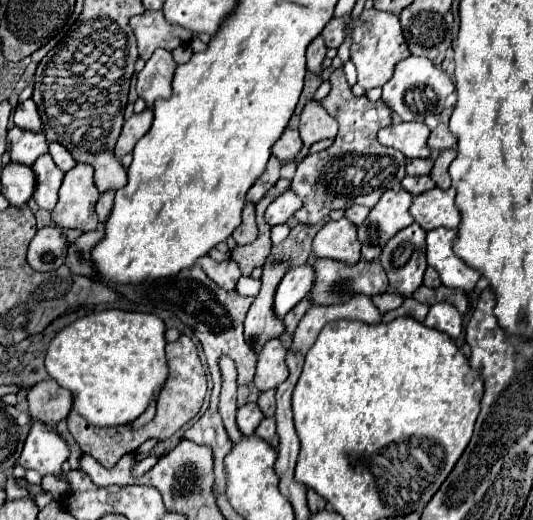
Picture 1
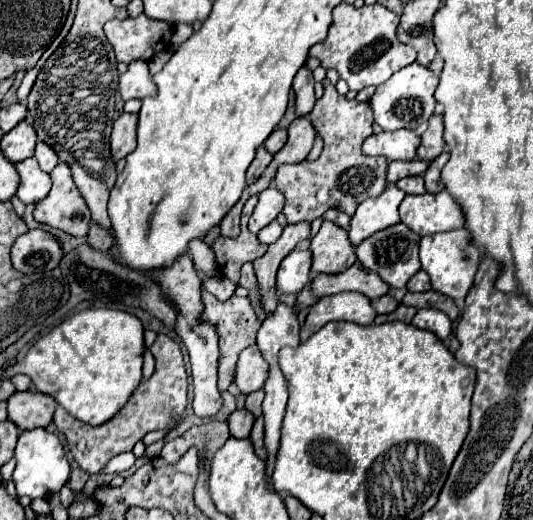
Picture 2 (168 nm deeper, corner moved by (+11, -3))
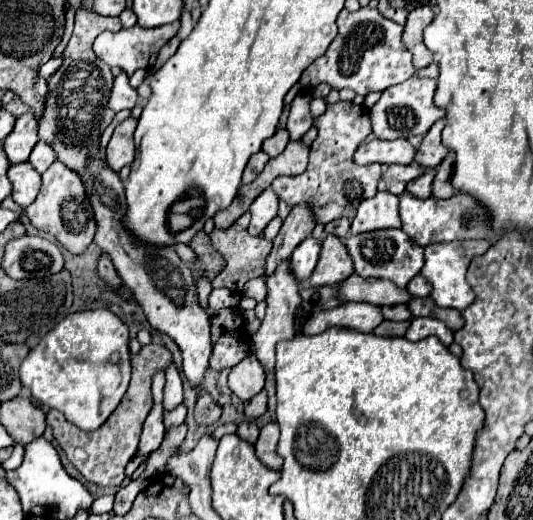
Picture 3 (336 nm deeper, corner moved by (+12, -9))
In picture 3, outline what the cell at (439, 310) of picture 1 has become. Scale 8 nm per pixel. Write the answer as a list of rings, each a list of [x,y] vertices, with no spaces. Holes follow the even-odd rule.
[[[428,316],[428,318],[412,318],[412,324],[410,324],[408,332],[406,332],[406,338],[416,342],[416,340],[422,340],[422,338],[432,336],[432,334],[438,336],[438,340],[444,346],[450,346],[452,340],[454,340],[452,330],[444,322],[440,322],[438,318],[432,318],[432,316]]]

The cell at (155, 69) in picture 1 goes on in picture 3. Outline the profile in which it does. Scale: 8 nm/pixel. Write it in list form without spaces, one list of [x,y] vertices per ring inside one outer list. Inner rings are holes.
[[[120,72],[120,76],[114,78],[114,88],[112,88],[112,94],[110,94],[110,102],[108,106],[114,110],[114,112],[120,112],[124,108],[132,110],[136,104],[138,104],[138,90],[130,86],[130,76],[126,72]]]

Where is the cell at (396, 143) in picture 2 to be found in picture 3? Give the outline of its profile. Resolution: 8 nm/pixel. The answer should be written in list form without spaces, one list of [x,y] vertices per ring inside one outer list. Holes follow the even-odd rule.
[[[372,140],[364,142],[356,154],[354,162],[358,165],[379,163],[382,165],[401,164],[408,165],[414,160],[416,148],[406,140]]]

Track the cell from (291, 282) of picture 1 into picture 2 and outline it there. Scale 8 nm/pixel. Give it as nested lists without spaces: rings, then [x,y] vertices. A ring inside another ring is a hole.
[[[293,250],[285,256],[277,272],[277,290],[297,294],[309,282],[311,250]]]

